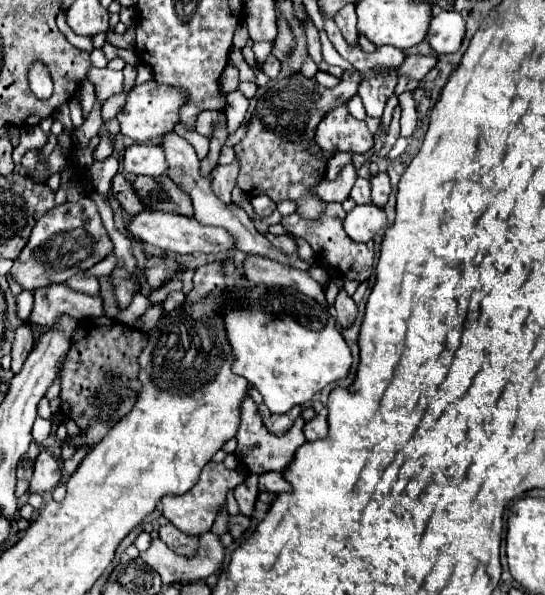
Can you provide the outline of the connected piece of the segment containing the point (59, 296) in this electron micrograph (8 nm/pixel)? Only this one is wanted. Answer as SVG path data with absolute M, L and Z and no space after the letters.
M66 284L44 286L34 292L34 310L30 314L30 322L52 326L58 316L68 314L78 320L100 318L104 316L104 300L102 294L82 294L70 290Z

